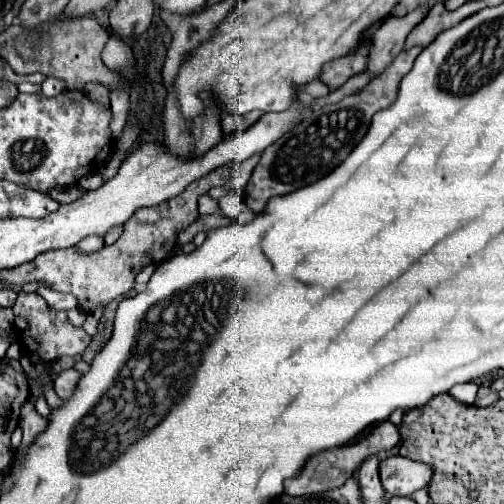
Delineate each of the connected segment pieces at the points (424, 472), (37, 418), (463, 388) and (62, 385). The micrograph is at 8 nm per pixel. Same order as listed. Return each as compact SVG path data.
M389 456L379 462L381 484L391 496L411 496L431 480L431 466L403 456Z
M27 400L23 406L21 406L21 420L19 420L19 426L23 430L23 442L21 442L21 450L31 444L31 438L35 438L35 434L41 434L41 430L47 426L47 418L43 418L31 400Z
M469 382L469 384L459 384L459 386L453 386L451 390L449 390L449 394L453 396L453 398L457 398L459 402L465 402L465 404L473 404L475 402L475 396L477 396L477 384L473 384L473 382Z
M73 368L59 372L57 378L55 378L55 384L53 384L57 396L59 396L59 398L69 398L69 396L71 396L71 390L75 388L75 382L79 380L79 376L81 376L81 374L75 372Z

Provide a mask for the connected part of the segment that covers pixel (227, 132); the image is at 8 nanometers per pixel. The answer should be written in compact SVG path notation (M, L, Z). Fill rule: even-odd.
M223 114L221 116L221 130L223 130L223 136L225 138L231 138L235 128L237 126L243 126L245 122L245 116L229 116L229 114Z

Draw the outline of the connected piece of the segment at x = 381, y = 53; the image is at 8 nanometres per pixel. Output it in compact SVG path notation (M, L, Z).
M419 6L407 16L391 16L385 24L377 28L373 34L373 48L369 54L367 70L375 76L389 66L389 62L403 50L403 42L407 34L427 16L427 6Z

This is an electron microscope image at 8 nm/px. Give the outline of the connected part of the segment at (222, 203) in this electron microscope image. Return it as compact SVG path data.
M229 192L223 198L217 200L219 204L219 212L221 216L229 218L229 220L237 220L237 216L241 214L241 198L237 192Z

